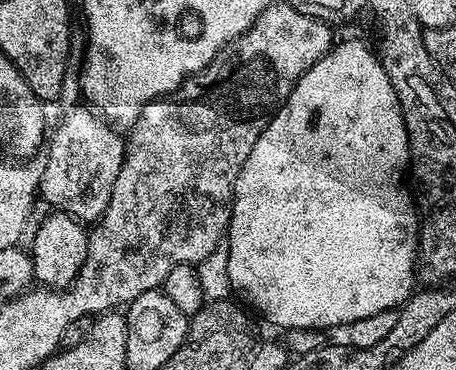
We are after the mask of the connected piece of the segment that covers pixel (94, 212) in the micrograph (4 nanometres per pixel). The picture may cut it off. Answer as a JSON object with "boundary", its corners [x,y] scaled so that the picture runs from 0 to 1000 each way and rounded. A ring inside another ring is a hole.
{"boundary":[[[184,284],[143,303],[132,319],[134,335],[118,362],[114,354],[94,416],[99,462],[90,478],[88,532],[94,546],[99,535],[118,570],[154,578],[180,605],[211,605],[226,573],[235,573],[235,551],[243,551],[243,519],[274,430],[276,386],[268,370],[263,378],[259,354],[241,332]]]}

